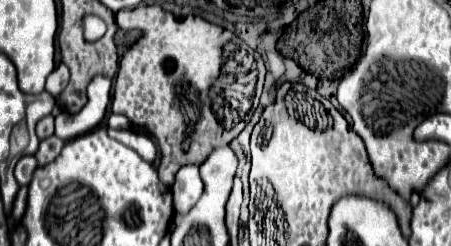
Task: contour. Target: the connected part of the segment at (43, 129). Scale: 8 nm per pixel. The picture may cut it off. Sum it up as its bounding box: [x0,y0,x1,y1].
[37,116,53,140]

